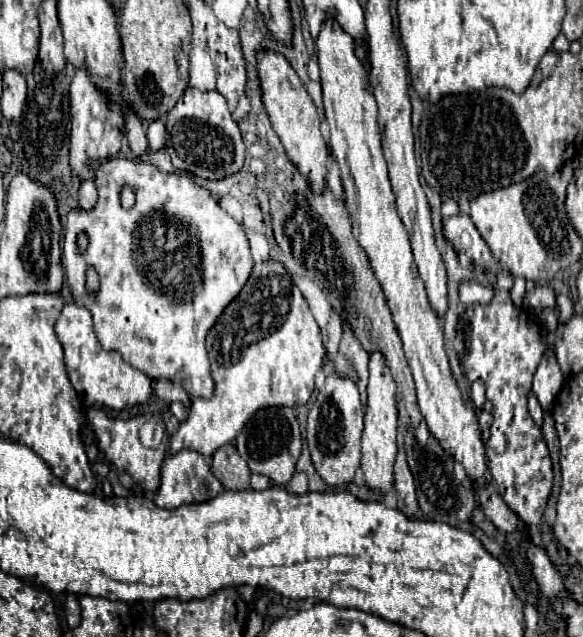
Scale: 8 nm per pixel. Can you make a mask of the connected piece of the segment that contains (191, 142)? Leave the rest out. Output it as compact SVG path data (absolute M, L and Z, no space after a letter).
M188 87L182 99L178 99L176 107L168 113L166 131L166 149L176 169L194 173L196 177L210 181L218 181L242 171L242 135L226 107L226 99L218 91L198 91L194 87Z

